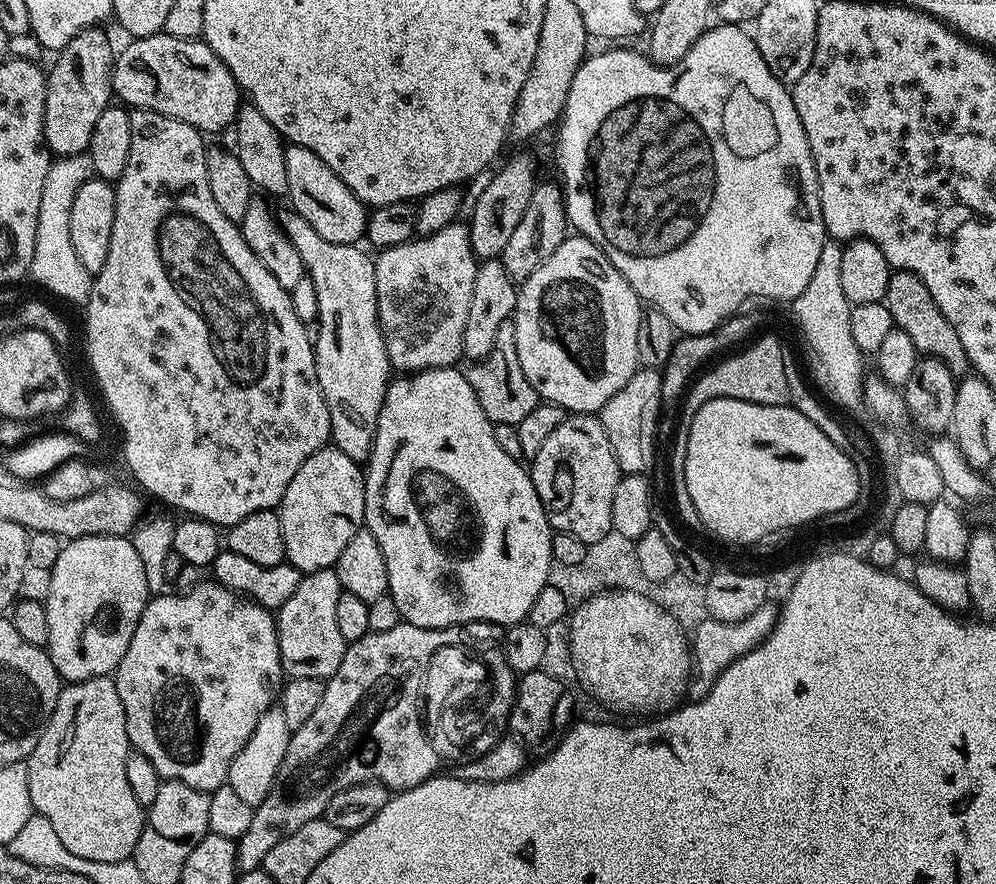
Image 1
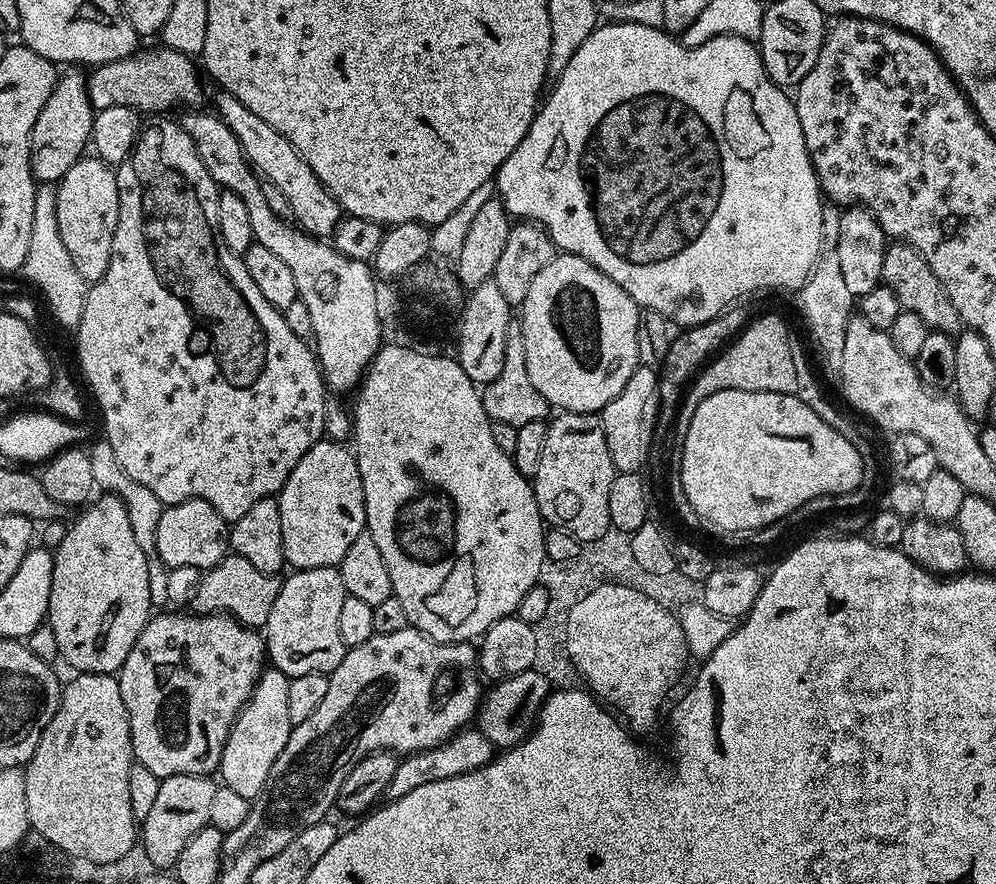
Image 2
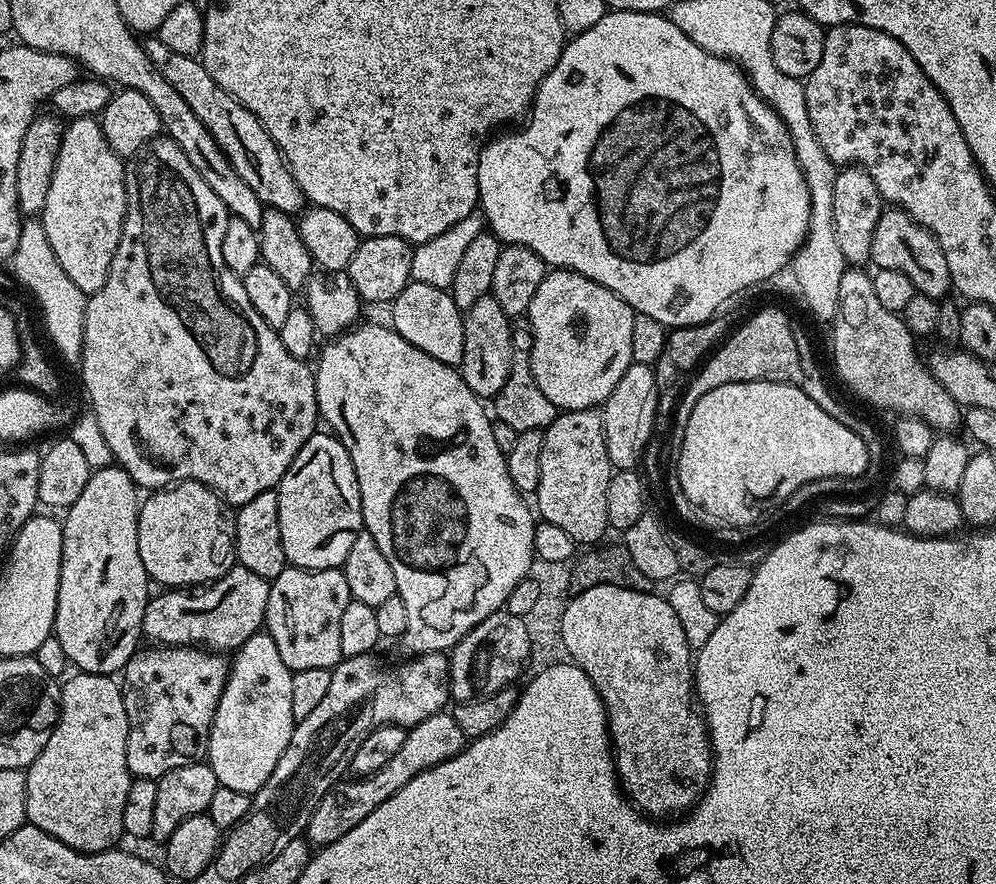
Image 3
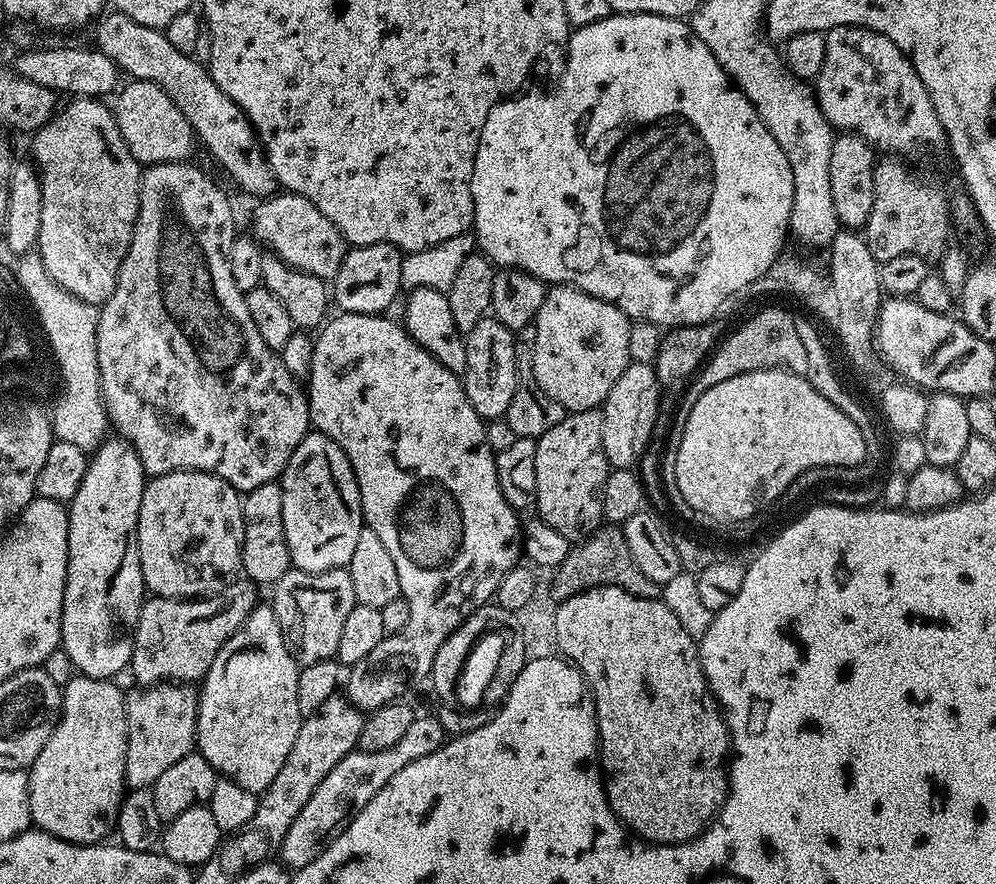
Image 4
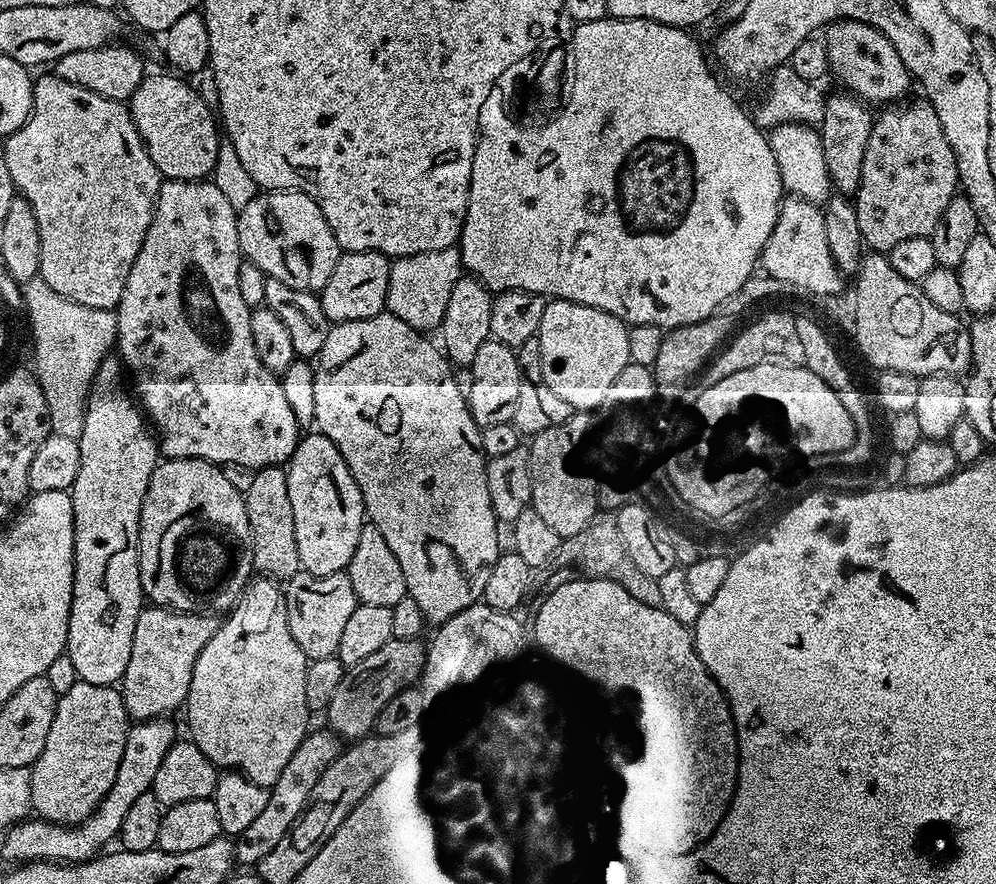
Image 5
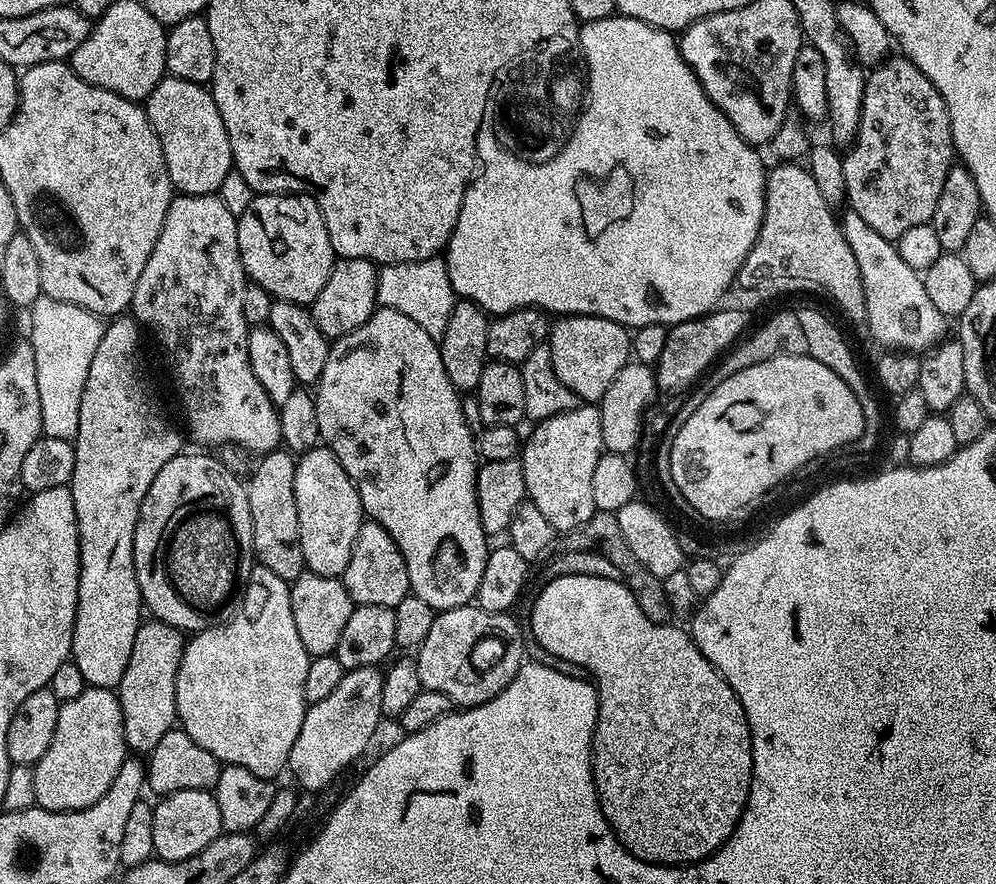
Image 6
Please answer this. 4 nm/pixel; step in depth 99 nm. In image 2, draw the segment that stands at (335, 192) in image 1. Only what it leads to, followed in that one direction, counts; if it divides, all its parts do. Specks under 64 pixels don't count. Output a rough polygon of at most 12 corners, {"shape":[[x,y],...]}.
{"shape":[[221,91],[215,111],[282,190],[292,220],[331,237],[340,203],[274,126]]}

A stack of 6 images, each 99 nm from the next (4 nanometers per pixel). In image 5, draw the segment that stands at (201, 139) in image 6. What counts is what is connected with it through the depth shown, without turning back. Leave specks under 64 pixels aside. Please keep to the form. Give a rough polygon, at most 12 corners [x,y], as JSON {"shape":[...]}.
{"shape":[[168,72],[127,101],[164,180],[211,177],[222,144],[207,102]]}

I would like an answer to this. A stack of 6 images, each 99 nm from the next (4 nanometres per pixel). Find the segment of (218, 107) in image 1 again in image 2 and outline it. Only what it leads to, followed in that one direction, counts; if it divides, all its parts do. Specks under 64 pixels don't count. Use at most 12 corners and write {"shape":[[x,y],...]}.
{"shape":[[137,50],[87,73],[96,112],[164,114],[204,96],[197,61]]}

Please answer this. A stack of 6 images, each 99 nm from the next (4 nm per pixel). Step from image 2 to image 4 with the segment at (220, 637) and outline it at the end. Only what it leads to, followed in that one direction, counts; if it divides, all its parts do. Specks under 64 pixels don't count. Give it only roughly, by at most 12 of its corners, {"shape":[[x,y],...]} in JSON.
{"shape":[[128,692],[129,789],[196,748],[198,692]]}

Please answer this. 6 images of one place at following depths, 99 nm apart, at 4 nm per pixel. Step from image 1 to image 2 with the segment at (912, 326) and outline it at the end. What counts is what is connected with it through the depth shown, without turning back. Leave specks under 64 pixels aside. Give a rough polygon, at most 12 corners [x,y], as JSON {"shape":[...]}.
{"shape":[[889,243],[883,283],[901,309],[953,338],[962,325],[946,286],[911,246]]}

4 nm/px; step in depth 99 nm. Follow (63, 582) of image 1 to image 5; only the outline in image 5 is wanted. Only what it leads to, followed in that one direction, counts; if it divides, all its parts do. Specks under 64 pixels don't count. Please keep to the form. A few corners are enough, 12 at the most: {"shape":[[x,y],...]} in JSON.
{"shape":[[119,359],[79,439],[66,655],[119,685],[146,604],[157,437]]}

